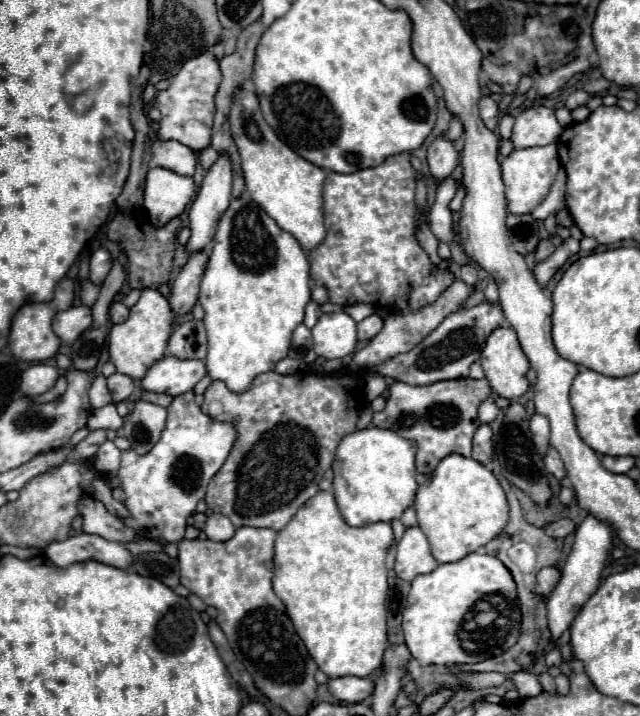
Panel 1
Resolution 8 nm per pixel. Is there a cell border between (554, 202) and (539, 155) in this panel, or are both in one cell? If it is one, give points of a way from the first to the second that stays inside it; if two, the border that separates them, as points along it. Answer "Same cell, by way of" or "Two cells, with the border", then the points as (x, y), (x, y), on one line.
Two cells, with the border (531, 214), (544, 201), (544, 198), (548, 195), (548, 192), (552, 187), (552, 184), (555, 182), (558, 172), (562, 168)

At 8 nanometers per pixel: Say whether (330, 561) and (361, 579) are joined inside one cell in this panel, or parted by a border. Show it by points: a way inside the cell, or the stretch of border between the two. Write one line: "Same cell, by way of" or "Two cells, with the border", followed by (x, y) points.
Same cell, by way of (361, 569)

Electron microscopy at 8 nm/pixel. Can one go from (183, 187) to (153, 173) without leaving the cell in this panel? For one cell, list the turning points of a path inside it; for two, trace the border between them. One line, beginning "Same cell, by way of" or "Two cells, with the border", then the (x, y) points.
Same cell, by way of (168, 178)

